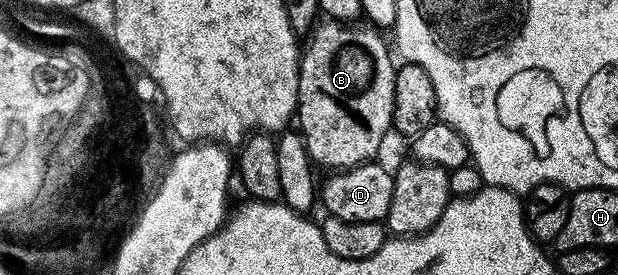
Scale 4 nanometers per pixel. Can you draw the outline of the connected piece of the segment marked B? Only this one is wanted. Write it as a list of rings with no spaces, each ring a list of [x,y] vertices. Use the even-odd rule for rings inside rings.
[[[335,19],[322,21],[307,34],[308,42],[305,45],[303,42],[298,57],[300,78],[296,117],[300,121],[298,129],[305,141],[308,156],[313,162],[317,166],[324,165],[334,171],[343,171],[375,160],[382,136],[392,126],[394,79],[398,65],[392,62],[393,50],[390,45],[388,50],[384,42],[385,34],[371,24],[345,23]]]

